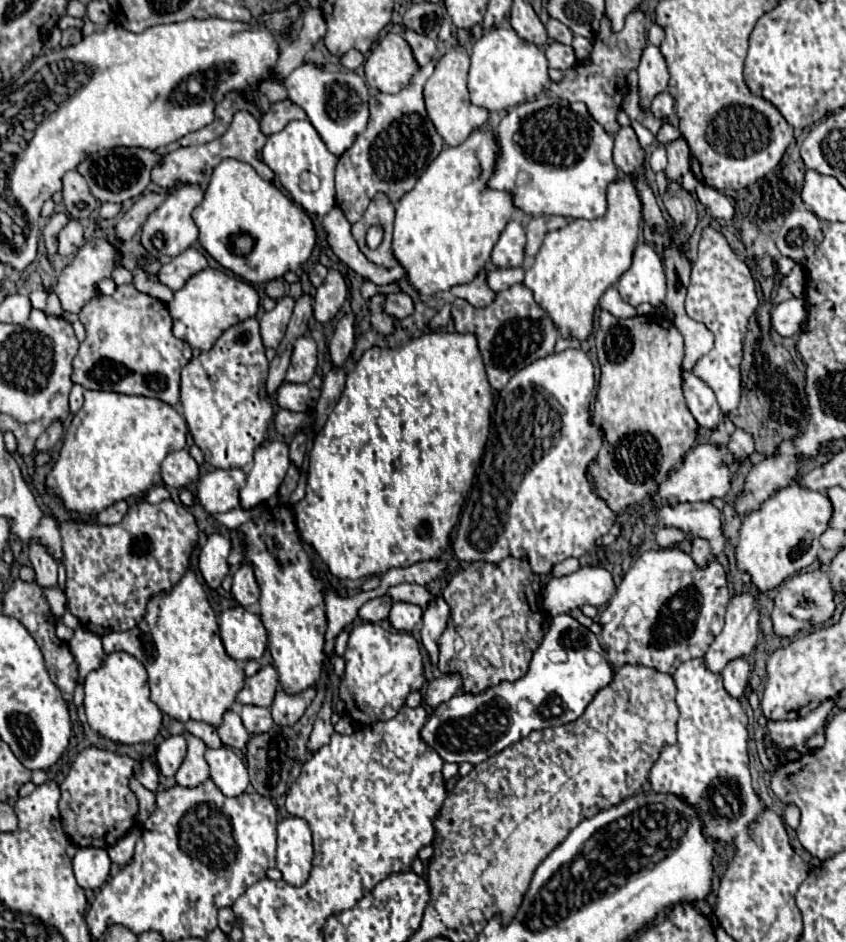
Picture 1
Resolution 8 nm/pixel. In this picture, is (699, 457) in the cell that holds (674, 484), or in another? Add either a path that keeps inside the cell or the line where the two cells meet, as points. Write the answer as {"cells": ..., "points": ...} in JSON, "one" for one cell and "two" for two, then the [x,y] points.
{"cells":"one","points":[[689,474]]}

